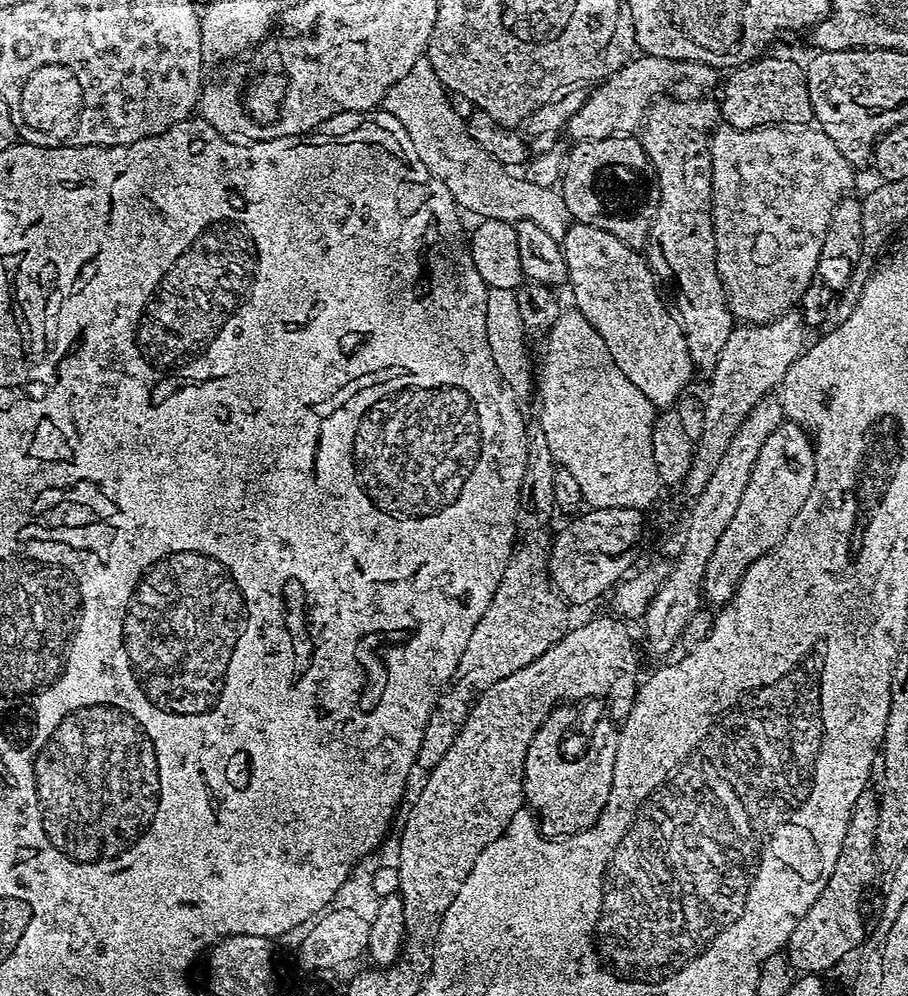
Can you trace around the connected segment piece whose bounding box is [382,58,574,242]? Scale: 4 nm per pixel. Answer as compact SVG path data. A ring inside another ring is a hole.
M421 58L418 62L414 62L414 66L410 66L410 70L405 76L398 78L398 82L394 82L394 86L390 86L390 90L383 98L382 108L385 108L388 116L398 118L398 122L402 122L416 156L424 163L426 170L430 170L430 174L440 179L442 186L446 186L446 190L450 190L453 200L465 213L467 213L466 211L473 212L480 220L506 220L509 222L529 220L536 223L540 229L546 230L546 234L550 234L553 242L563 241L568 229L574 223L563 195L556 188L534 186L534 182L505 168L494 158L490 158L490 154L486 154L486 150L482 150L482 146L478 146L478 142L474 142L474 138L470 138L466 121L458 118L458 114L454 114L448 101L448 92L434 74L434 66L430 66L427 58Z

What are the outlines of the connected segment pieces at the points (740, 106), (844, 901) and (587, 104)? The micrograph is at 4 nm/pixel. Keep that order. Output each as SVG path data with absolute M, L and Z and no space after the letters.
M768 55L741 64L725 82L724 97L719 97L718 107L727 127L750 130L773 126L804 126L813 119L807 71L784 56Z
M866 790L854 802L850 822L846 826L846 834L842 838L842 850L838 850L838 862L834 862L834 874L826 882L822 894L814 898L814 906L802 914L798 926L794 926L794 934L790 934L786 951L790 962L800 974L825 974L835 966L839 960L844 960L864 940L864 912L860 907L864 904L864 891L872 880L872 875L878 869L875 854L875 834L878 831L879 802L875 791Z
M647 54L637 55L615 74L599 81L591 89L593 92L585 95L582 107L568 122L566 136L569 136L569 141L579 142L635 133L643 125L654 101L663 97L660 96L663 92L673 92L676 95L673 97L691 102L711 93L708 91L715 86L716 76L717 69L708 64L699 64L697 60L668 60Z

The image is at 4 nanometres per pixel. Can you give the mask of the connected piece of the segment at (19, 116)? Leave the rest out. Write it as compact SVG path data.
M56 60L38 62L36 66L22 66L24 82L16 88L8 109L10 118L24 122L28 134L42 134L42 148L62 148L66 145L66 132L78 106L76 80L70 78L68 70L56 68Z

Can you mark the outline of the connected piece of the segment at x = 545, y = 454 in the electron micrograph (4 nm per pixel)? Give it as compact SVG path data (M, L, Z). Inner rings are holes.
M538 422L528 424L528 457L526 458L526 474L522 474L522 482L520 483L520 501L516 507L516 538L512 541L512 553L506 562L506 570L502 574L502 578L498 582L498 590L494 590L490 606L486 606L486 614L482 614L482 618L478 618L478 626L474 626L474 634L470 634L470 642L466 642L466 650L462 654L462 658L458 658L458 666L454 666L454 674L450 674L450 678L440 688L440 693L436 695L436 701L432 704L430 714L426 718L426 726L422 734L421 746L416 755L416 768L422 770L430 770L434 766L438 766L438 762L442 762L442 758L446 755L446 750L450 750L450 746L454 746L454 738L458 738L458 734L464 725L464 717L475 701L476 697L481 696L490 686L494 686L494 682L502 682L502 678L506 678L509 674L514 674L518 670L522 670L522 666L530 666L530 662L534 662L534 658L538 658L541 654L546 654L546 650L550 650L550 646L554 646L554 642L561 640L567 634L570 621L568 621L569 605L566 603L560 591L555 588L552 583L552 575L548 573L548 554L552 551L552 538L554 535L553 529L548 529L552 524L552 514L557 511L554 500L554 474L557 465L554 463L550 454L550 446L546 446L546 434L542 434L542 426Z

